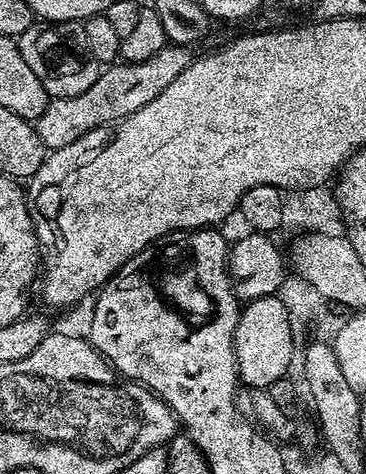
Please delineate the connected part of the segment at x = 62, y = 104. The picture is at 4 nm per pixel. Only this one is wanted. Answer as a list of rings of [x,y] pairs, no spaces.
[[[168,44],[156,56],[143,62],[122,62],[110,64],[99,73],[96,84],[88,88],[88,92],[80,92],[80,96],[64,96],[50,98],[44,112],[36,119],[36,129],[40,140],[47,151],[59,150],[72,140],[80,140],[88,132],[98,130],[101,126],[113,127],[115,124],[135,114],[144,104],[156,100],[184,68],[188,68],[192,61],[192,54],[185,46]]]

